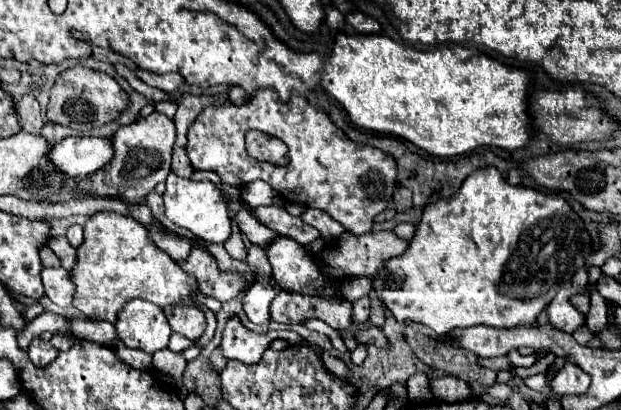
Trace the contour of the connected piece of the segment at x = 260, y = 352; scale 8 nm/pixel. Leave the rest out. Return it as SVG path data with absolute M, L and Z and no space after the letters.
M232 318L226 324L222 338L222 356L228 360L240 360L244 364L256 364L264 356L264 350L270 348L274 340L294 340L294 344L302 344L302 338L290 330L268 330L262 334L252 334L246 330L238 318Z

